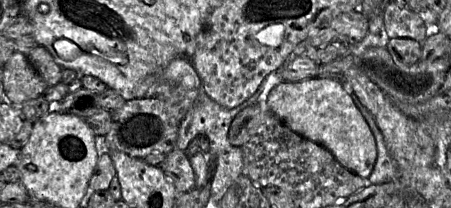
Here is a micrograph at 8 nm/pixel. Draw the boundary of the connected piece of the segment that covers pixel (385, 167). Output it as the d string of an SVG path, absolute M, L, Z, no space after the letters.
M364 108L364 115L376 141L377 159L371 175L369 176L369 185L386 183L398 178L398 167L392 156L389 154L383 135L377 126L377 123L367 108Z

